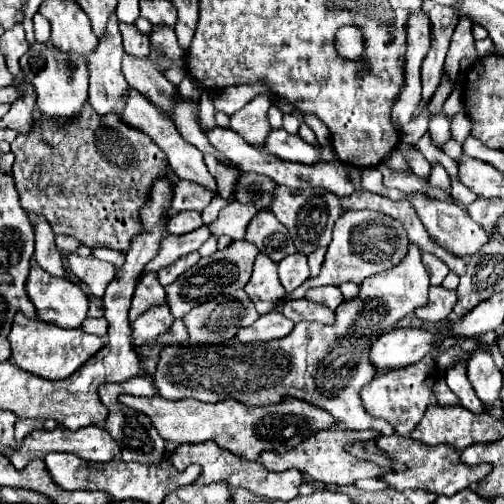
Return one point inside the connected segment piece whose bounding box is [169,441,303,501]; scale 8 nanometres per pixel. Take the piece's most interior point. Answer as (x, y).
(218, 464)

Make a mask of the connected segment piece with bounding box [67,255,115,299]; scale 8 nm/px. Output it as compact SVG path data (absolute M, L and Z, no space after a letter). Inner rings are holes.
M69 255L67 257L69 269L79 277L79 281L83 281L89 291L101 299L105 293L105 285L109 285L109 281L115 277L115 267L107 261L99 261L93 255L89 257L81 257L81 255Z

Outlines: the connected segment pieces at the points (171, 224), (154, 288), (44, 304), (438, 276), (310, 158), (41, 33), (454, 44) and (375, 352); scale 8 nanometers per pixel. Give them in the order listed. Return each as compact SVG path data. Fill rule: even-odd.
M185 211L185 213L175 213L167 221L167 233L169 235L185 235L197 227L201 227L201 215L197 211Z
M143 273L141 281L137 281L137 289L133 293L129 321L135 321L141 313L145 313L151 305L165 303L165 289L157 279L157 273Z
M35 261L31 263L31 271L29 271L29 279L27 279L27 295L33 301L35 309L37 309L37 317L41 321L49 321L61 327L81 327L81 321L87 317L87 309L89 309L89 299L83 293L83 289L73 283L71 279L65 277L53 277L51 273L45 273L45 269L41 269Z
M423 253L423 265L431 277L431 285L441 285L441 281L449 273L449 267L439 257L433 257L431 253Z
M273 129L267 137L265 147L269 153L273 153L281 159L297 161L297 163L305 163L305 165L317 163L319 155L321 155L319 145L309 145L299 135L289 135L283 129Z
M35 13L33 25L35 25L35 39L41 43L47 43L49 41L49 23L39 13Z
M467 17L459 19L459 25L451 37L451 47L447 53L447 61L445 61L445 71L449 75L449 81L457 81L459 77L459 63L461 59L477 59L477 49L475 49L475 37L471 33L473 21L469 21Z
M399 327L381 335L371 345L369 357L375 369L407 367L421 361L431 351L431 343L435 343L439 337L439 333L413 327Z

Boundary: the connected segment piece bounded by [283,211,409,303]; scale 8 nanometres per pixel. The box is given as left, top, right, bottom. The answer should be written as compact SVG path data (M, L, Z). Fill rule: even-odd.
M345 211L333 227L333 239L327 247L327 255L321 267L321 273L317 277L309 277L305 283L295 289L293 293L286 294L283 303L288 300L301 299L307 289L321 287L321 285L341 285L345 281L363 283L367 277L387 271L401 263L401 259L407 255L409 239L403 229L403 225L383 213L377 211Z

